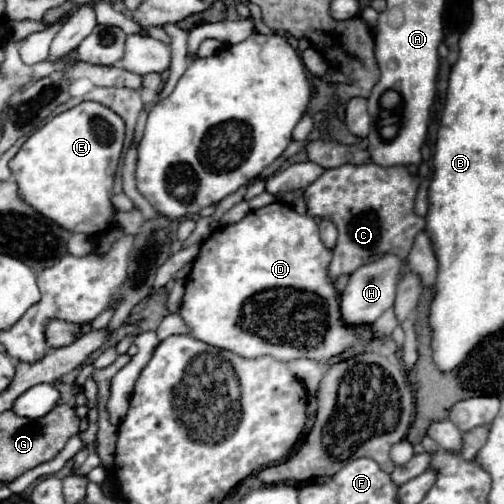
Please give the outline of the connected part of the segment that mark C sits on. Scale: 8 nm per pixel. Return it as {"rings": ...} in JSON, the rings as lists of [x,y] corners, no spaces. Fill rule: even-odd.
{"rings":[[[372,161],[362,165],[342,165],[326,169],[304,191],[306,209],[312,217],[330,219],[338,229],[336,255],[328,265],[328,277],[336,281],[340,275],[350,275],[378,255],[396,255],[406,261],[414,237],[424,229],[424,219],[414,213],[414,199],[422,177],[404,165],[380,167]]]}

